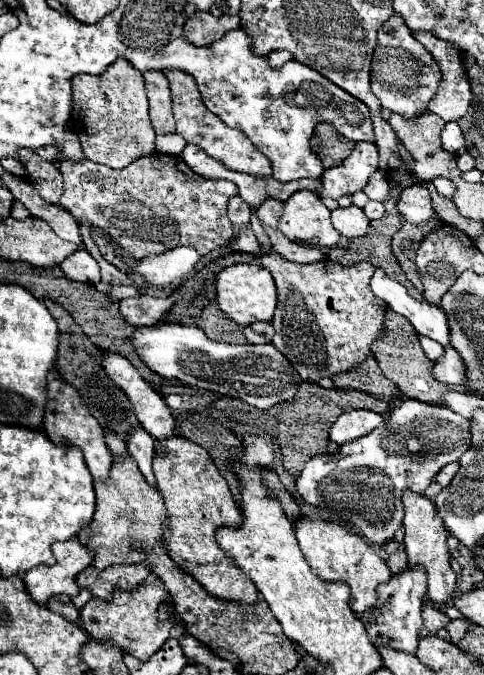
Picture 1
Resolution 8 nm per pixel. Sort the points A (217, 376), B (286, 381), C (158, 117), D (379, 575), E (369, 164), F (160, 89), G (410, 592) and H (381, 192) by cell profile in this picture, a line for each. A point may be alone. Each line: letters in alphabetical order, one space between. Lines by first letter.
A B
C F
D
E
G
H

